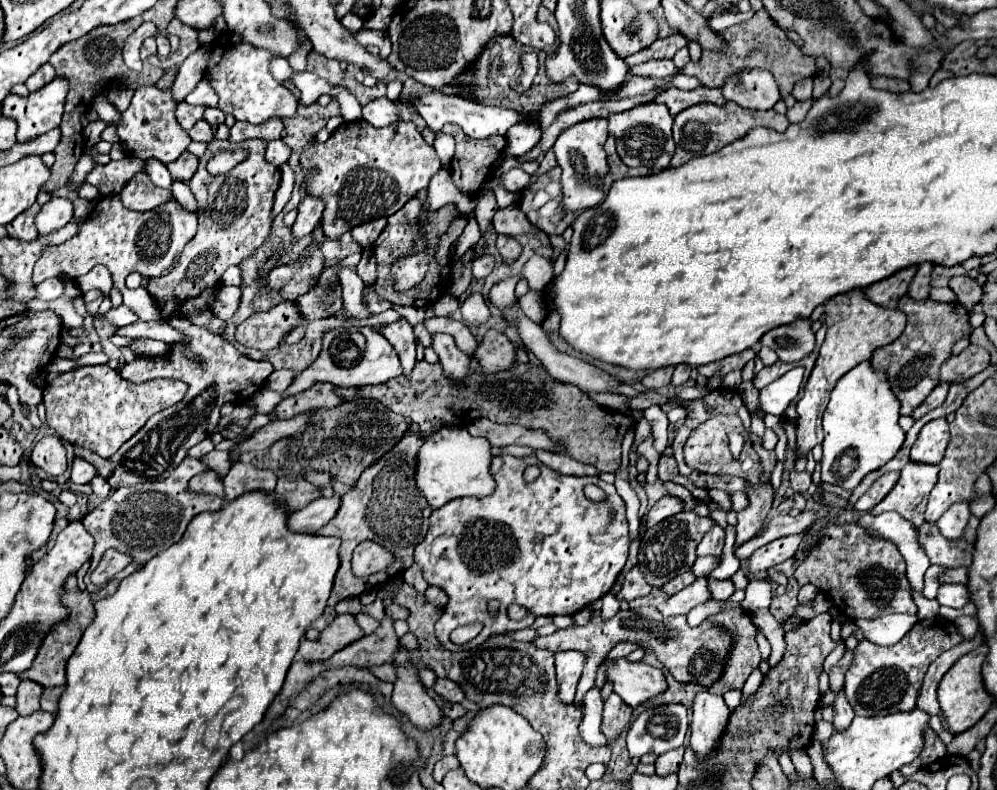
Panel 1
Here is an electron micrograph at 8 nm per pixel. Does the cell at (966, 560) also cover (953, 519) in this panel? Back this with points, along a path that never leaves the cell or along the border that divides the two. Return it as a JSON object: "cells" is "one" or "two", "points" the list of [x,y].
{"cells":"two","points":[[936,523],[936,526],[940,529],[940,532],[947,539],[963,539]]}

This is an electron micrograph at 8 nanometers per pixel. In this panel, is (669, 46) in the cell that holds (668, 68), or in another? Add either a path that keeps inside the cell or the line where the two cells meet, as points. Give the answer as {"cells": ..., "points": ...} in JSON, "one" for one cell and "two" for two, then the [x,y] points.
{"cells":"two","points":[[629,67],[636,66],[636,64],[644,64],[644,62],[648,62],[648,60],[660,60],[660,58],[672,60]]}

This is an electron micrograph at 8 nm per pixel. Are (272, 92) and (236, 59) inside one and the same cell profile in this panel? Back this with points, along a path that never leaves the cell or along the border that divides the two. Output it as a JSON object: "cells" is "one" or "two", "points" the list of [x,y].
{"cells":"one","points":[[266,83]]}

